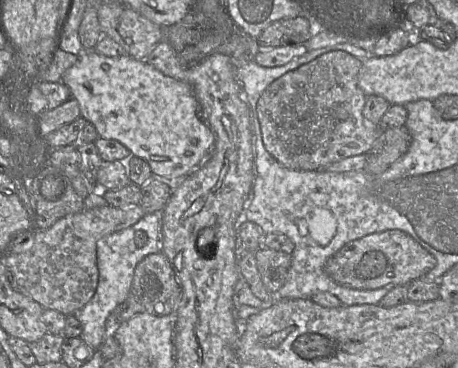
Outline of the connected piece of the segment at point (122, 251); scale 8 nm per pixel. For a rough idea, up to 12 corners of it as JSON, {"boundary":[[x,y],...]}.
{"boundary":[[162,211],[97,241],[98,284],[73,315],[97,350],[134,272],[161,251]]}

